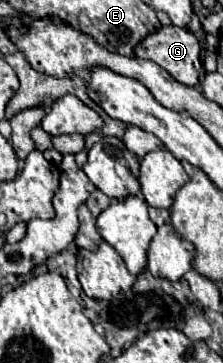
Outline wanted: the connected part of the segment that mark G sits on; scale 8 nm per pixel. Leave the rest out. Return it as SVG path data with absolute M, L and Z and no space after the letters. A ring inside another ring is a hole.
M174 24L170 26L160 26L156 32L148 34L136 48L134 54L138 58L148 58L152 62L156 62L158 66L162 66L172 78L176 78L178 82L186 84L186 86L198 86L200 82L200 74L204 72L202 68L202 60L200 60L200 42L196 40L196 36L186 30L186 28L178 28Z

